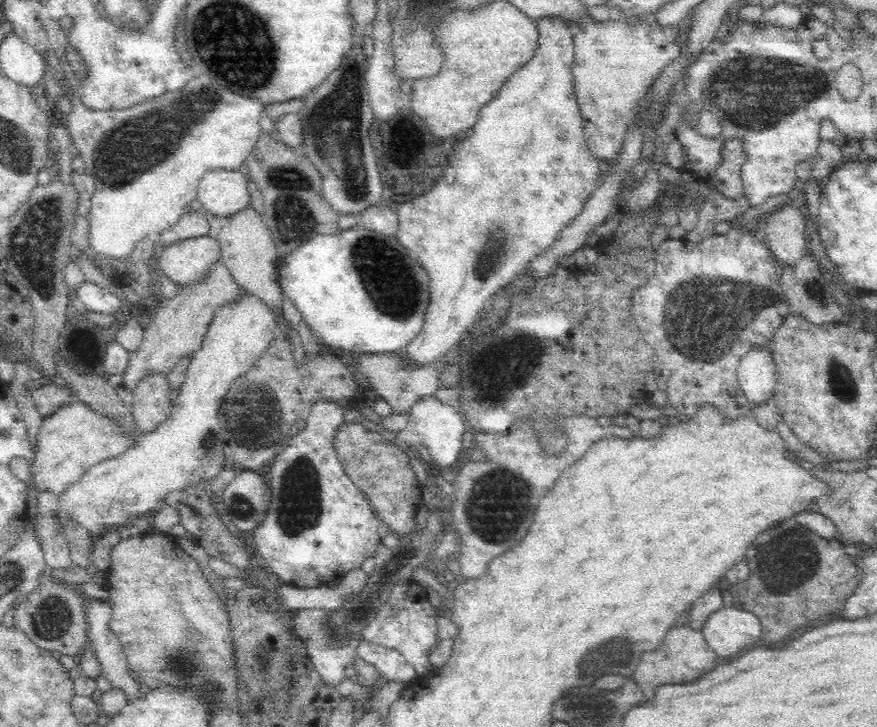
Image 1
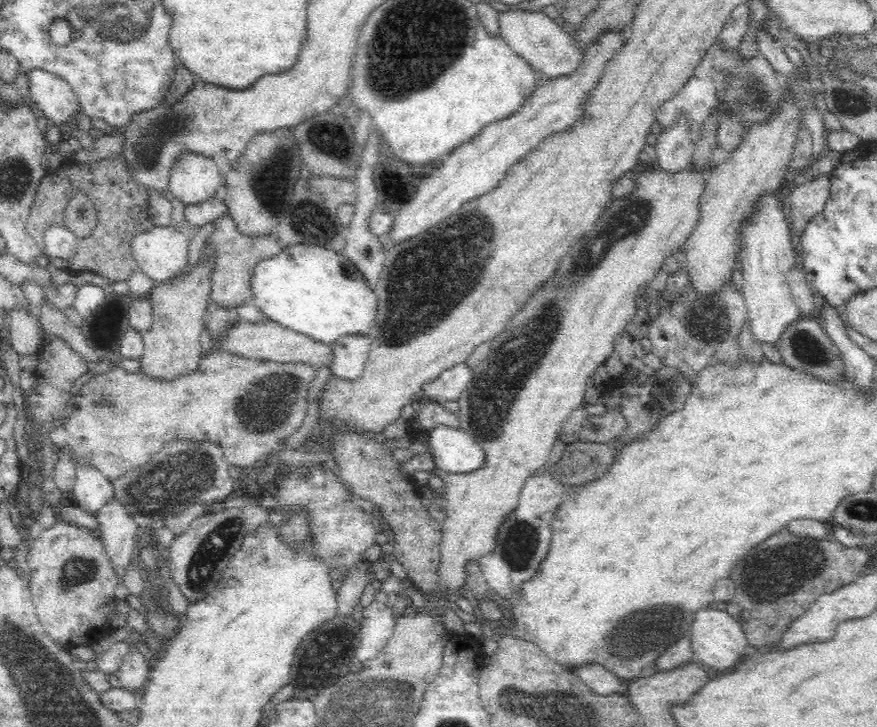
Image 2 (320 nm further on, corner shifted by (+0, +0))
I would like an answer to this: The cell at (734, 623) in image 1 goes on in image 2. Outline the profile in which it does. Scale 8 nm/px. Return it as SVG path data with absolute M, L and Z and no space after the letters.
M710 607L695 611L691 624L691 641L695 658L709 668L726 668L740 660L744 649L748 645L744 624L734 612L724 611L724 607L712 609Z

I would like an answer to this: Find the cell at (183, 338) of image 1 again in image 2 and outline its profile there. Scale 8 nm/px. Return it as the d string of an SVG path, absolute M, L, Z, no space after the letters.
M225 214L219 218L214 226L211 226L212 232L206 241L196 267L200 269L201 278L209 280L209 294L207 295L207 304L216 306L217 309L235 310L239 303L250 303L255 299L255 268L264 259L270 258L276 254L283 246L275 234L270 237L264 237L260 240L252 240L248 237L242 237L236 231L232 230L232 219Z

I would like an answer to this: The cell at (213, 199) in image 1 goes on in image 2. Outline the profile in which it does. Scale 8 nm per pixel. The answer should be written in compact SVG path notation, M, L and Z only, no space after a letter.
M191 154L183 160L178 160L172 173L169 190L180 200L183 200L186 206L195 207L197 204L216 200L224 194L225 176L220 172L216 162L210 157L201 157L200 155Z

